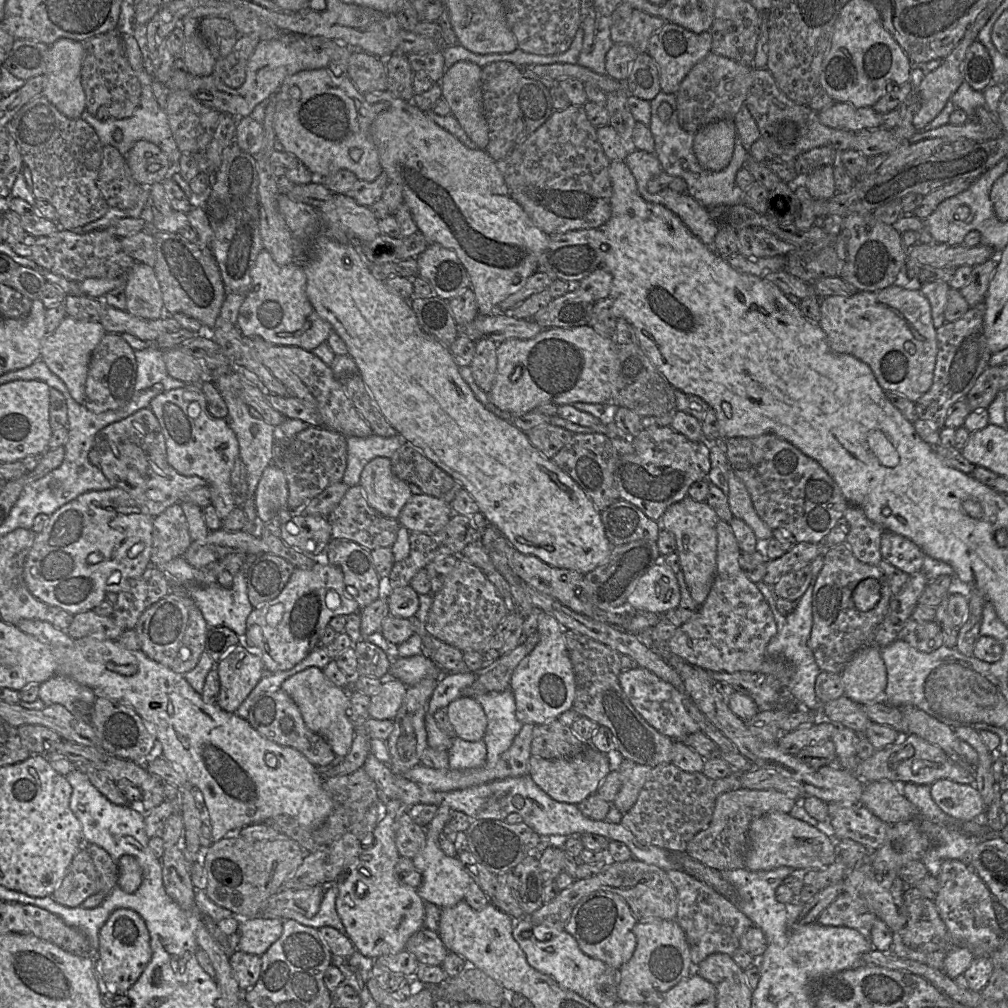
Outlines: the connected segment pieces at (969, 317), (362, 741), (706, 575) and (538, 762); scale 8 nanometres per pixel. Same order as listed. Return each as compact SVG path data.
M981 302L970 307L958 320L945 322L937 328L938 353L933 383L929 390L915 402L915 407L918 418L930 422L938 429L945 427L949 408L955 402L966 398L977 378L989 365L992 354L987 348L983 332L984 313L985 305Z
M357 728L353 738L352 747L347 756L340 758L340 762L333 768L330 764L317 766L317 771L323 780L335 776L348 775L363 767L371 752L370 738L364 728Z
M686 496L670 505L656 522L659 531L664 529L672 533L676 540L676 554L679 557L681 571L693 600L702 605L706 600L716 576L717 531L719 517L706 501L697 502Z
M590 744L587 750L570 758L543 759L531 755L528 775L552 799L577 805L596 793L610 771L611 765L608 755L598 751Z

